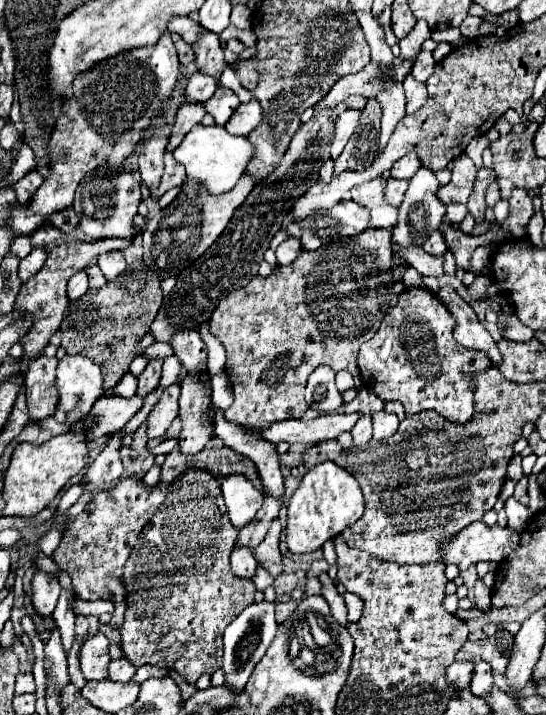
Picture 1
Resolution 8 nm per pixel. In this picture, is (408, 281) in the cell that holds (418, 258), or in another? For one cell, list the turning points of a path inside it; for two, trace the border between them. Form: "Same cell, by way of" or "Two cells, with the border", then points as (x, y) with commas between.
Two cells, with the border (407, 265), (416, 269), (416, 271), (418, 271), (418, 273), (421, 273), (423, 276)

